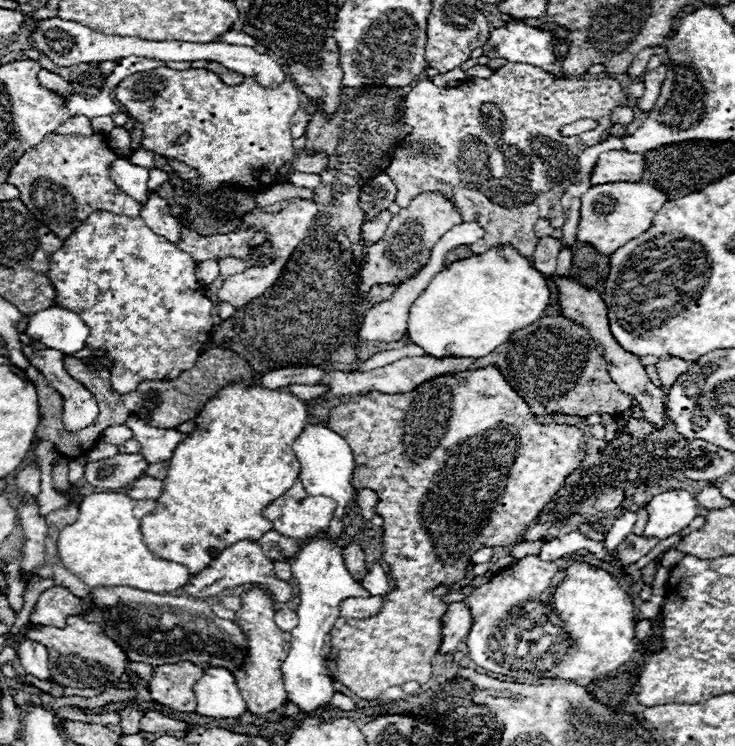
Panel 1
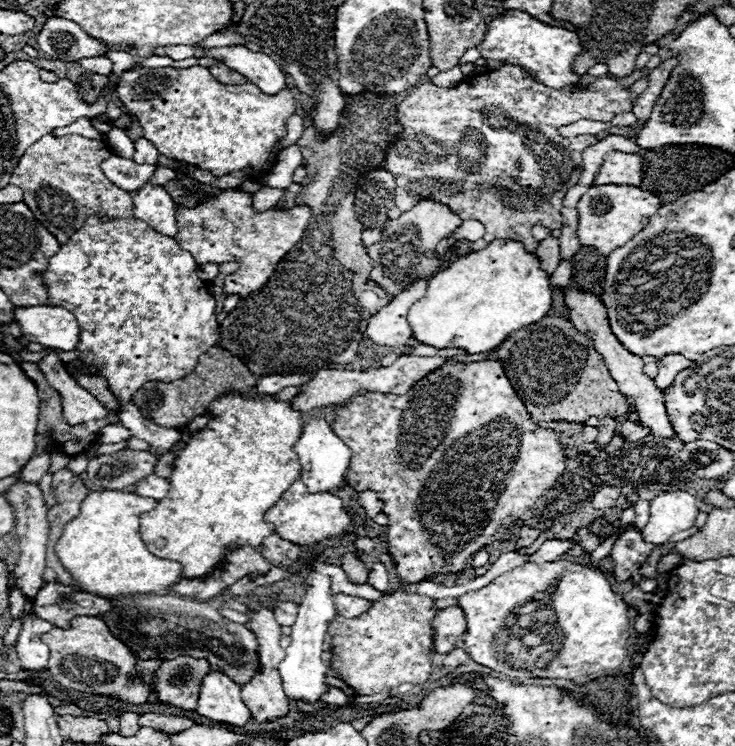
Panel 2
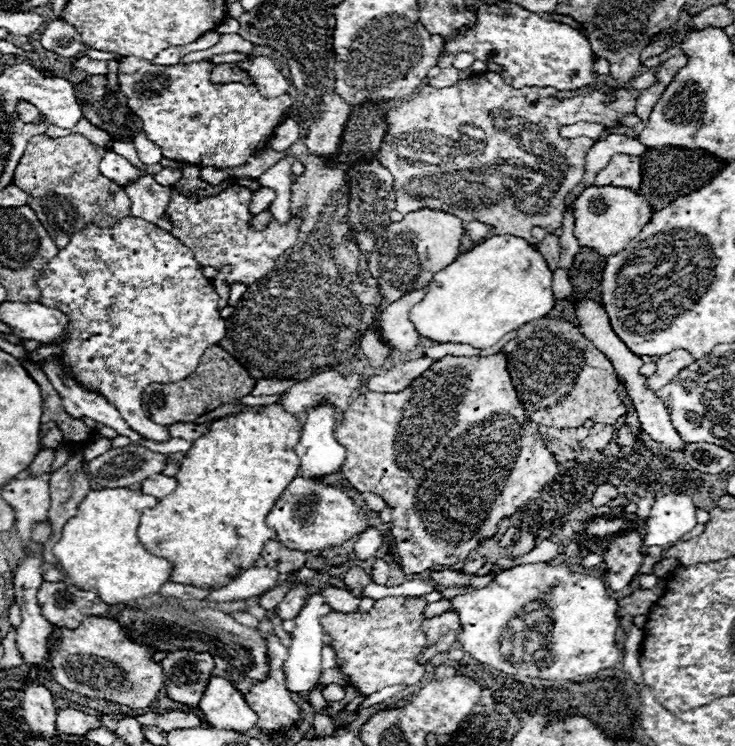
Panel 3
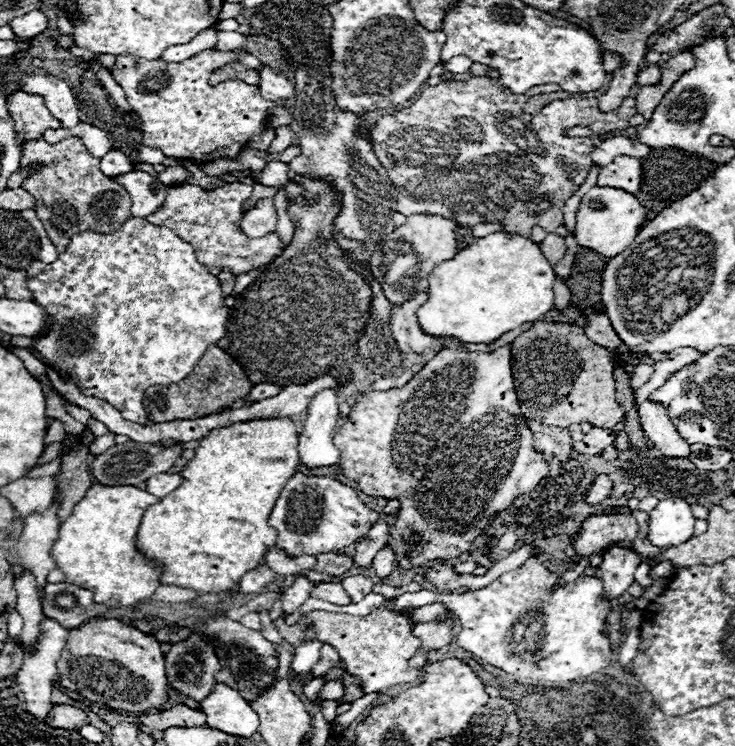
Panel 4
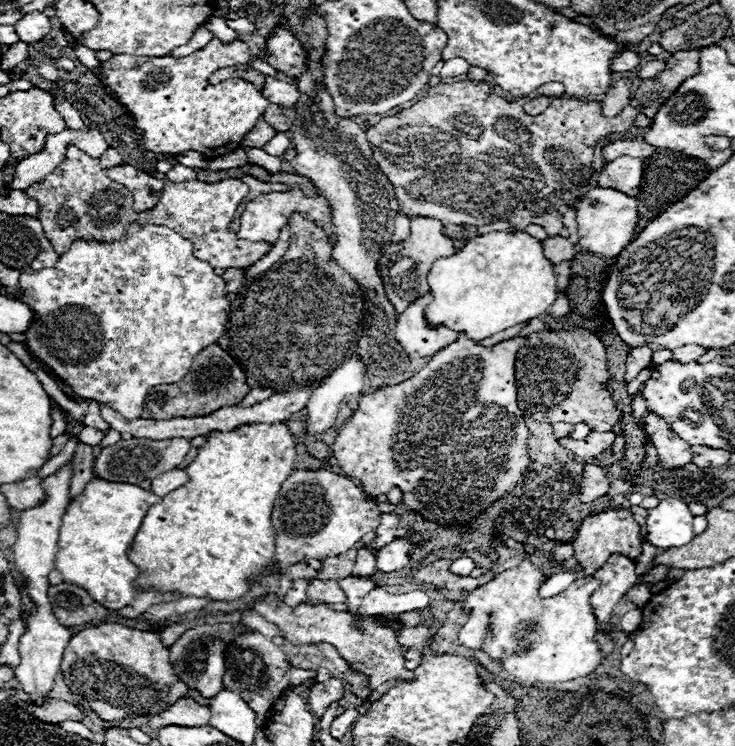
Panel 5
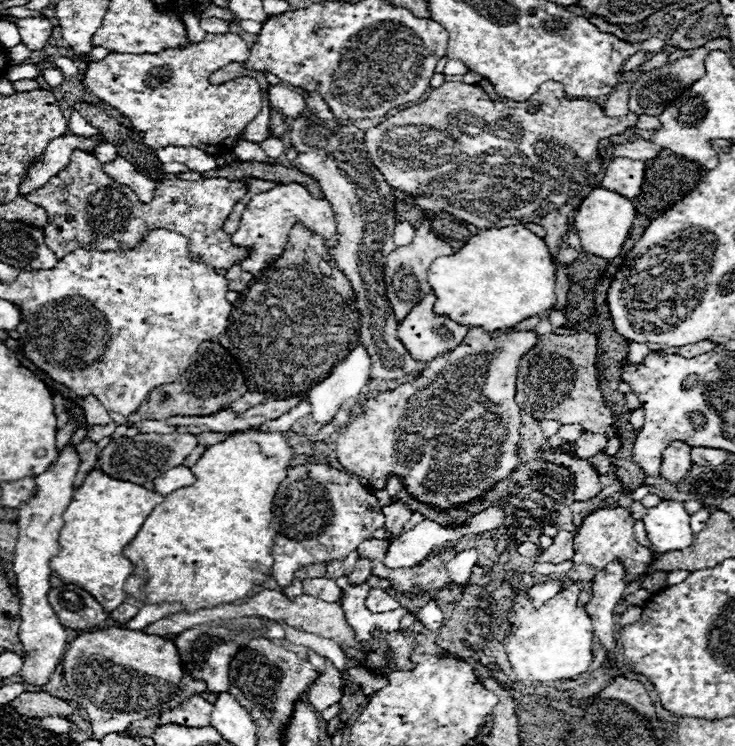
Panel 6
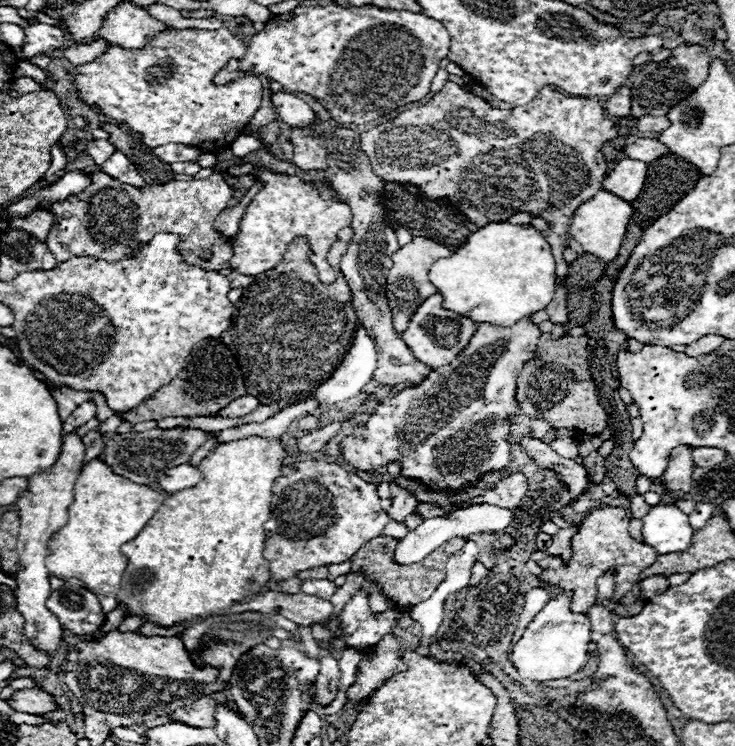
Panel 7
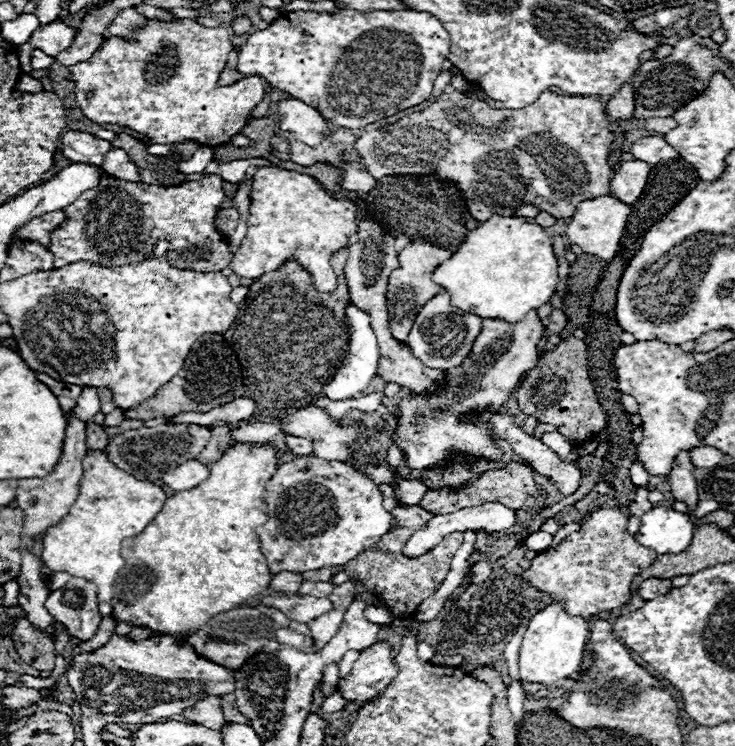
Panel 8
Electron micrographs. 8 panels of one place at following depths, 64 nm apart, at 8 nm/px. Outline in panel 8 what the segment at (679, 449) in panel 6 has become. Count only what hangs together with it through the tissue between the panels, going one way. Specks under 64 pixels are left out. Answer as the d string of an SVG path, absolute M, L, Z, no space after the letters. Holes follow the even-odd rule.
M680 452L680 458L674 462L672 472L668 474L668 482L670 482L670 492L676 500L684 502L688 506L688 516L696 510L700 498L698 498L698 486L692 474L694 466L690 462L688 452Z

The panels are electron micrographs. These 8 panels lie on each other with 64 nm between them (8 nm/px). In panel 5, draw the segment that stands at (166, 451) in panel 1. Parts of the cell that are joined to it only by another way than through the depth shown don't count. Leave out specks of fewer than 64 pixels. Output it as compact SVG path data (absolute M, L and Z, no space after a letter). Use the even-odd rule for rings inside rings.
M130 224L126 240L124 242L112 242L112 244L100 244L100 242L94 242L94 240L90 240L90 242L84 242L84 240L78 242L76 240L72 244L72 248L64 256L58 258L54 268L44 268L36 274L20 274L18 286L20 286L20 298L16 298L16 300L28 302L32 306L32 310L36 310L36 322L32 322L32 326L28 326L28 330L24 332L28 352L42 366L46 366L56 380L66 382L78 396L98 400L100 404L106 404L108 408L120 412L124 418L130 418L130 420L140 418L144 398L146 398L146 394L152 386L174 384L174 382L178 382L186 376L186 372L192 366L192 358L202 348L206 348L208 344L214 344L224 334L226 320L228 320L228 314L230 314L230 302L226 300L226 282L224 282L224 278L218 276L208 262L202 262L202 260L194 258L190 240L182 238L178 232L174 232L166 226Z

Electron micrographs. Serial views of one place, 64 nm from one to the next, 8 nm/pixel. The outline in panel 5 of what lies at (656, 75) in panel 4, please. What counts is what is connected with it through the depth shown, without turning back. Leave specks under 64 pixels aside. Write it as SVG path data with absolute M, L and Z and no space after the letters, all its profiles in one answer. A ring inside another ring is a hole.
M650 60L650 62L646 62L646 64L642 64L640 66L640 78L654 78L656 74L660 74L660 70L664 70L664 66L666 66L666 62L664 60Z

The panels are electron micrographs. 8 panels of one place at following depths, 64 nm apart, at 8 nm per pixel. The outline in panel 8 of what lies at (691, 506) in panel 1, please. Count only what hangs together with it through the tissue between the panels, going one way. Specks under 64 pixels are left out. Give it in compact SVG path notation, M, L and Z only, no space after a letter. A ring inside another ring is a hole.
M656 506L642 516L636 542L652 548L656 554L680 554L690 546L694 526L690 518L666 506Z

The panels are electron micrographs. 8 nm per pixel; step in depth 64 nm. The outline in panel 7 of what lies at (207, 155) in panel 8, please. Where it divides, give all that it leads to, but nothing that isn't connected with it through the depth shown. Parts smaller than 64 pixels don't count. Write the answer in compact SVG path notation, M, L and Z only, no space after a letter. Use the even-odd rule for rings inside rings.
M184 162L184 164L172 164L172 170L176 174L188 174L188 176L194 176L198 174L202 168L198 162Z

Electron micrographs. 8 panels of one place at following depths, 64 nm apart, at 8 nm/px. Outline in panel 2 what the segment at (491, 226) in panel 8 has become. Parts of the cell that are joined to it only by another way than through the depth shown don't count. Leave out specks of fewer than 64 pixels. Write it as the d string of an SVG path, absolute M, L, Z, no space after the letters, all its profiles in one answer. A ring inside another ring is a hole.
M492 240L486 248L458 256L446 270L436 272L428 280L428 292L420 298L408 314L414 338L422 344L434 348L462 348L470 354L486 352L496 348L510 332L520 330L528 324L538 322L548 314L552 306L552 286L550 274L542 270L536 254L526 252L524 246L516 240Z

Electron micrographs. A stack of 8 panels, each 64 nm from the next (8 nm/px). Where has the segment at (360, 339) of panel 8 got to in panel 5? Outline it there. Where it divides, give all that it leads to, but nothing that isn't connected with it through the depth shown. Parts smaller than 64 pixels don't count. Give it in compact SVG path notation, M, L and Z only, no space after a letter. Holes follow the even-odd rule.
M354 354L354 356L352 356L350 360L346 360L340 368L336 368L332 376L324 378L322 384L310 394L310 400L308 400L308 406L306 406L306 408L308 408L308 434L310 434L308 450L310 450L312 456L316 456L316 458L328 456L326 446L324 446L320 440L316 440L314 436L316 436L316 434L324 434L324 432L334 424L334 420L336 420L336 416L338 416L338 406L340 406L340 402L342 402L348 394L360 394L360 392L362 392L364 372L366 372L366 366L364 366L362 358Z

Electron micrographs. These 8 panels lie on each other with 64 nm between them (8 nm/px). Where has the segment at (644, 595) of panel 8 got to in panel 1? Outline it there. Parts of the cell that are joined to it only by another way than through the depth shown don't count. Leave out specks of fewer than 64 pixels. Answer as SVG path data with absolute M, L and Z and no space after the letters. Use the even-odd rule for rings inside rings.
M668 550L668 552L664 552L664 554L662 554L660 564L662 564L664 568L672 568L672 566L674 566L674 564L678 564L682 558L684 558L684 554L682 554L682 552L678 552L678 550Z

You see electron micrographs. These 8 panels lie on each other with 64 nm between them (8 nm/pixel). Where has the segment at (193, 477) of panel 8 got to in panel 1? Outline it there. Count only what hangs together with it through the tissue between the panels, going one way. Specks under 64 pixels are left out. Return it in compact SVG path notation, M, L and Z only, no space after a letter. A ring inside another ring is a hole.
M144 476L136 482L132 482L130 490L126 492L130 498L140 498L140 500L158 500L162 494L162 480Z

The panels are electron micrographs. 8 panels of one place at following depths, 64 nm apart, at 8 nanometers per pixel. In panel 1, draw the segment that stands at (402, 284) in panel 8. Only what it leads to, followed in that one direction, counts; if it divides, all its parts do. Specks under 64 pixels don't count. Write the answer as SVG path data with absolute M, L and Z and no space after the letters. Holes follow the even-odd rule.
M438 192L418 194L408 208L402 208L392 216L386 234L380 242L366 248L366 264L362 270L362 284L359 284L358 296L364 298L374 284L402 284L404 280L416 276L430 260L430 250L434 244L462 218L458 210Z

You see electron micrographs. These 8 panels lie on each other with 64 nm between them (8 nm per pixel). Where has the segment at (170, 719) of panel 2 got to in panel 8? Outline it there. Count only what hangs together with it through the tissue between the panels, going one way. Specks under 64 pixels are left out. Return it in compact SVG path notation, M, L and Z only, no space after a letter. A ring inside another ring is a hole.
M208 696L208 698L196 702L194 706L184 710L184 716L194 724L202 724L202 726L208 726L214 730L220 730L226 722L218 696Z

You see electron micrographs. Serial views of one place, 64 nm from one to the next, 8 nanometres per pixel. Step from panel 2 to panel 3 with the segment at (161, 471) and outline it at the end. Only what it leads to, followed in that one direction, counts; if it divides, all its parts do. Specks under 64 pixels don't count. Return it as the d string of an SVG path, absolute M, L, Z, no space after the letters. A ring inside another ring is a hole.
M170 454L170 458L168 458L168 466L164 468L162 474L166 474L166 476L174 476L174 474L178 472L178 468L180 468L180 464L182 464L184 458L186 458L186 454Z

